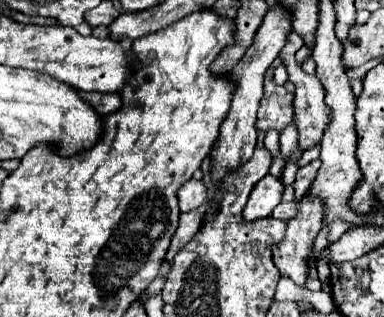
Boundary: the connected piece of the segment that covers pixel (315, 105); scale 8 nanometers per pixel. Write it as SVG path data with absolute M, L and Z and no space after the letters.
M292 31L290 37L286 39L286 45L282 47L280 55L274 60L271 68L274 70L281 65L282 59L282 65L284 65L286 71L288 71L288 81L292 81L294 87L296 87L296 91L294 91L294 117L296 117L298 135L300 135L298 145L300 145L302 149L310 149L310 147L314 147L314 145L320 143L322 133L324 133L324 129L326 129L326 125L328 125L328 121L330 121L330 109L328 109L326 103L324 103L326 93L324 93L322 83L318 81L318 77L316 77L316 75L308 75L308 73L304 73L302 67L300 67L300 63L298 63L296 57L294 57L296 51L298 51L302 45L304 45L302 39Z

